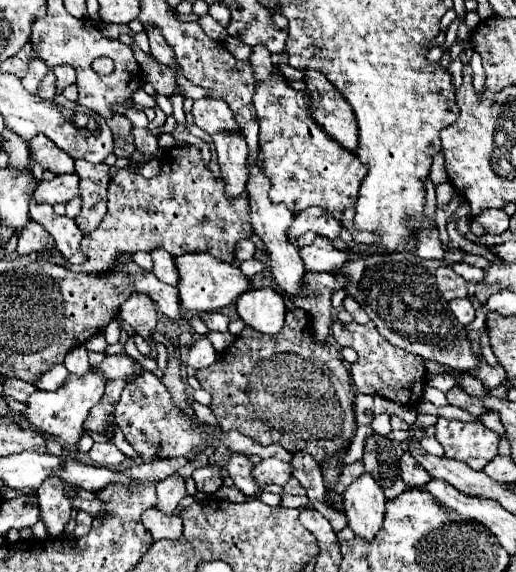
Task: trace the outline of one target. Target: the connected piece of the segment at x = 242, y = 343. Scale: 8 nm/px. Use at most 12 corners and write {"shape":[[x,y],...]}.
{"shape":[[306,310],[198,370],[222,430],[320,464],[358,428]]}

